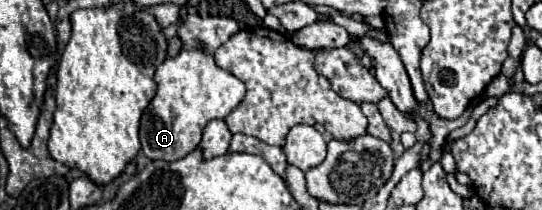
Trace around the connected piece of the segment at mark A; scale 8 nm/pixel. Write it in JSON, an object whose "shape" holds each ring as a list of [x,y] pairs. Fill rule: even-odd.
{"shape":[[[204,46],[182,50],[176,58],[164,60],[154,78],[158,82],[156,96],[140,120],[140,144],[150,160],[184,158],[200,144],[206,124],[214,118],[226,118],[246,96],[244,82],[216,66],[214,56]]]}

